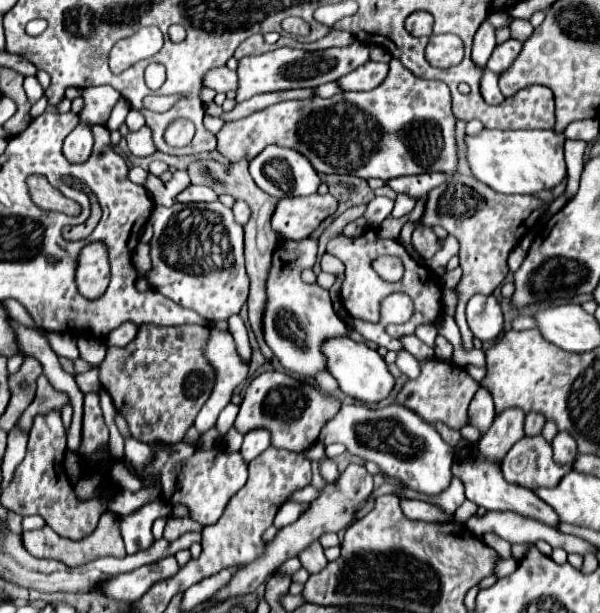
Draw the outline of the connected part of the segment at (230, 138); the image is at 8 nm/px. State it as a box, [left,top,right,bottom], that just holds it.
[216,59,458,181]

